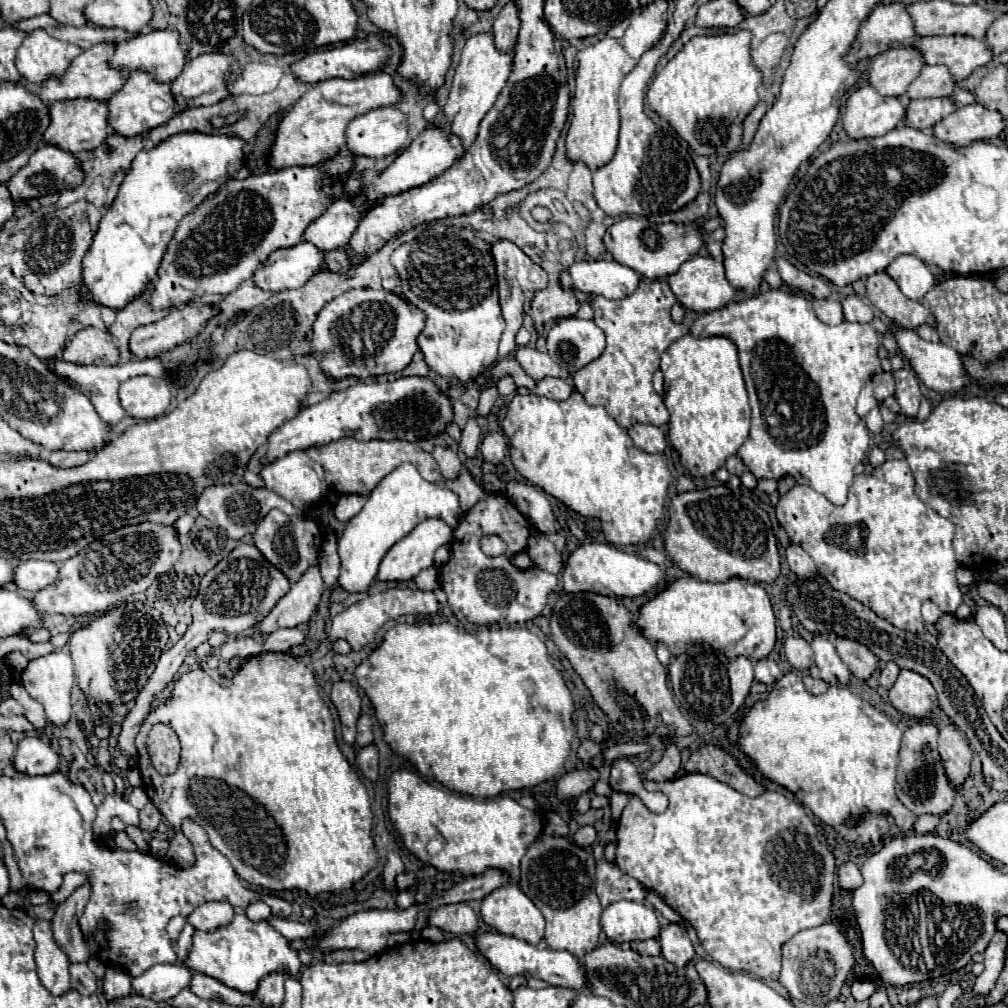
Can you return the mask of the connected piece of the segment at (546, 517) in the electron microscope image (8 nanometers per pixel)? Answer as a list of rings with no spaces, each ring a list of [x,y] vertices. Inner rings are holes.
[[[510,481],[508,483],[508,499],[514,499],[514,507],[524,515],[530,517],[540,533],[560,533],[562,525],[558,523],[556,515],[552,513],[552,507],[544,495],[544,491],[536,489],[534,485],[528,483],[518,483]]]

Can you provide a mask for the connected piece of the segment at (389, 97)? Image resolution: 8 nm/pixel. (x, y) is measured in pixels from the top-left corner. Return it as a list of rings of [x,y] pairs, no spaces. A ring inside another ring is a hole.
[[[372,73],[364,77],[356,77],[352,81],[346,79],[326,79],[316,83],[308,93],[300,97],[300,101],[288,111],[288,115],[280,121],[274,145],[270,149],[268,165],[272,169],[284,167],[308,167],[324,163],[346,145],[346,125],[350,119],[364,115],[378,107],[388,107],[400,101],[400,91],[394,87],[392,77],[386,73]]]

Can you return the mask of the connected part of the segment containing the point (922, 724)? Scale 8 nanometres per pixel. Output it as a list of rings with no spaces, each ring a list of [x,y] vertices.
[[[920,719],[904,731],[900,747],[900,763],[896,775],[896,795],[904,807],[914,815],[934,813],[944,815],[956,797],[956,789],[950,785],[940,753],[938,753],[938,727],[930,719]]]

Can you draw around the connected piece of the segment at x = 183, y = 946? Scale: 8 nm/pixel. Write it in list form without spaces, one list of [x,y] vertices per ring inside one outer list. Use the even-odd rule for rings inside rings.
[[[186,923],[184,929],[182,929],[182,933],[180,933],[180,937],[178,937],[178,941],[174,943],[174,951],[176,951],[176,955],[178,955],[180,961],[184,961],[188,949],[192,945],[192,933],[194,933],[194,927]]]

